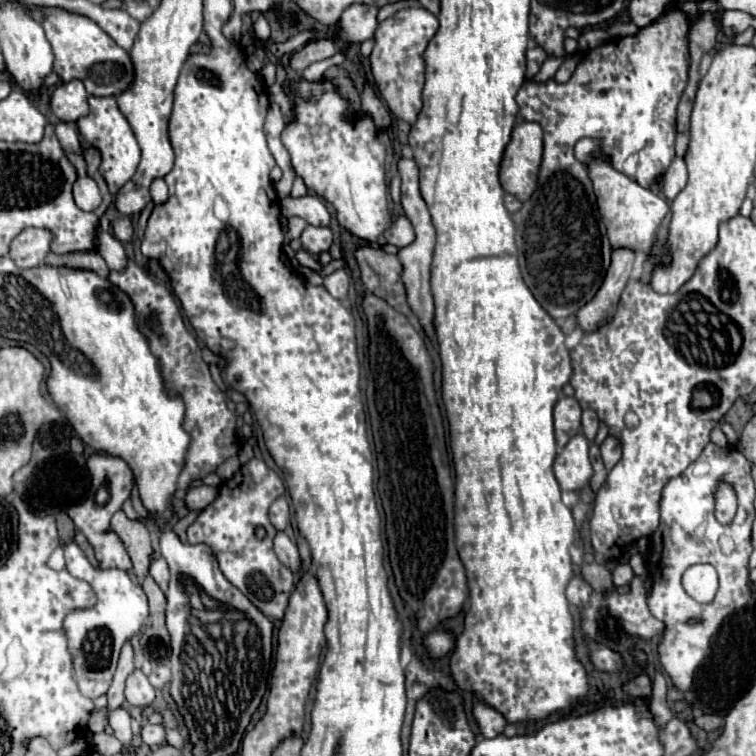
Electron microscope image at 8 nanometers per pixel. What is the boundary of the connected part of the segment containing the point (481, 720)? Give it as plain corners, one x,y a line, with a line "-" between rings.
485,701
475,703
473,715
475,715
477,723
479,723
479,729
481,729
483,737
497,737
497,735
503,733
505,725
507,725
507,719
497,709
487,705

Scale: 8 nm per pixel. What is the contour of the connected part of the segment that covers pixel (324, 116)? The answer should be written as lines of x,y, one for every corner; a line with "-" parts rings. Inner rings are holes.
293,83
293,103
295,103
295,119
283,131
283,145
289,151
291,167
295,175
299,175
309,191
323,195
337,209
339,223
349,229
355,237
367,243
383,245
383,231
391,225
388,209
388,187
385,185
385,147
377,137
377,129
369,117
361,117
357,121
347,121
343,117
347,103
339,97
333,85
329,83

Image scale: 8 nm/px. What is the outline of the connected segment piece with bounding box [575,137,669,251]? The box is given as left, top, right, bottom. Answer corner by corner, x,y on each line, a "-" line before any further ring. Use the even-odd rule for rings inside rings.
581,139
575,145
575,157
587,165
589,179
593,183
597,205
603,217
603,223
607,227
607,237
615,247
629,247
629,249
643,249
649,251
655,241
655,227
663,221
663,217
669,213
669,203
659,197
657,193
641,187
637,181
629,179
625,173
619,173
611,165
611,157
603,151
599,139

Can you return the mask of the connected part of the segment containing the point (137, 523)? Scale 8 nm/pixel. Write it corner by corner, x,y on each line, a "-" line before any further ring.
117,511
111,519
111,529
121,537
125,543
131,561
133,561
133,571
137,577
145,577
149,573
149,563
151,563
151,539
145,523
141,519
129,519
123,511

